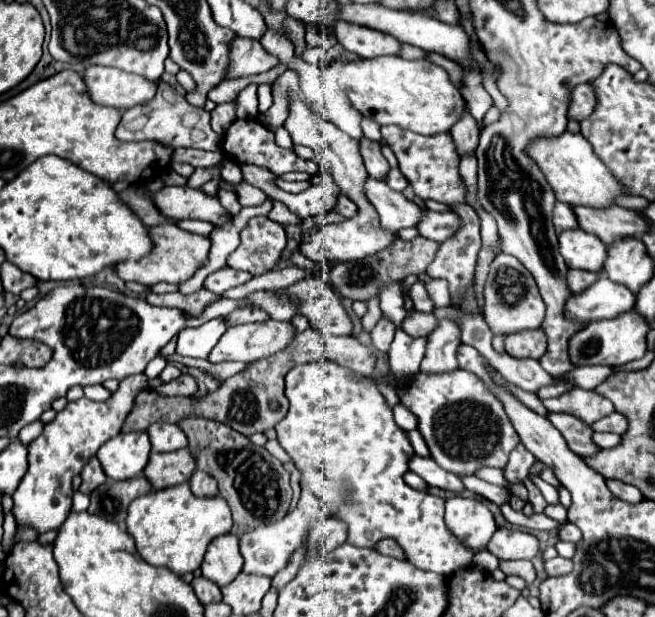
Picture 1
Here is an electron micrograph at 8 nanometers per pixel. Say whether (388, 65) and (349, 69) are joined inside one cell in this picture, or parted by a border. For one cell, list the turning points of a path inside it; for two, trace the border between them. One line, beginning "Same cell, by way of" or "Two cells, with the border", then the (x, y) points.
Same cell, by way of (372, 83)

